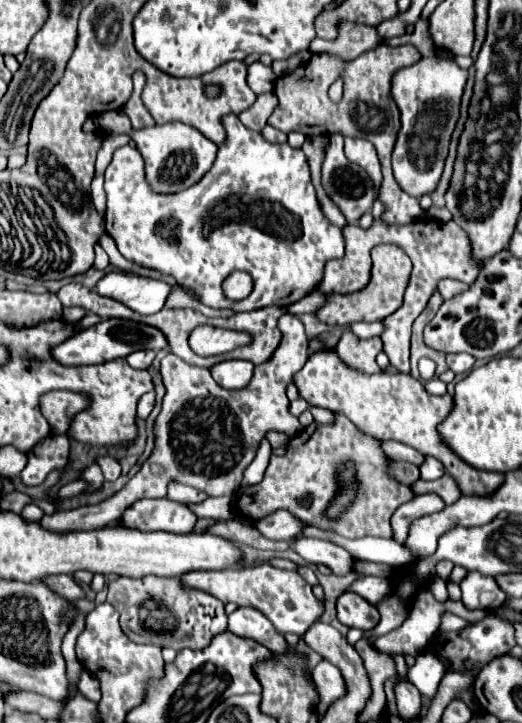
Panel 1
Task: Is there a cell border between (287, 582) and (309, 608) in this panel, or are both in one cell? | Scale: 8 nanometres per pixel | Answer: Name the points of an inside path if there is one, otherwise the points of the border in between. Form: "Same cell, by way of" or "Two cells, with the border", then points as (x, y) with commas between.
Same cell, by way of (297, 600)

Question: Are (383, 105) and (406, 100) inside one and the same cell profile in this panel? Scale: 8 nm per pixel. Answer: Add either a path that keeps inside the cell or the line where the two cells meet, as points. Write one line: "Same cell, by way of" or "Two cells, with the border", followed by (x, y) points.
Two cells, with the border (398, 184), (392, 173), (391, 156), (400, 128), (400, 112), (395, 101), (392, 99), (390, 83), (393, 74), (399, 68), (414, 64), (422, 57)

